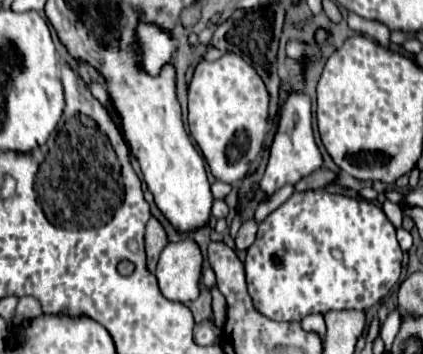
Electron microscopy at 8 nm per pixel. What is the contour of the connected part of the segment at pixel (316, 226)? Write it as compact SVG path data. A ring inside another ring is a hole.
M317 189L317 191L295 191L291 195L289 201L285 201L279 209L275 209L273 213L269 213L269 217L259 225L259 231L257 231L257 239L255 243L247 249L247 259L245 259L245 275L247 275L247 289L249 289L249 295L253 299L253 305L269 319L273 321L301 321L303 317L311 315L311 313L327 313L331 309L369 309L373 307L375 303L379 303L389 291L391 287L399 281L399 275L401 275L401 263L403 263L403 251L399 247L399 241L395 237L395 227L393 223L387 219L387 215L383 213L381 207L377 207L375 203L369 203L365 199L351 199L351 197L345 197L345 195L333 195L333 193L327 193L323 189Z

